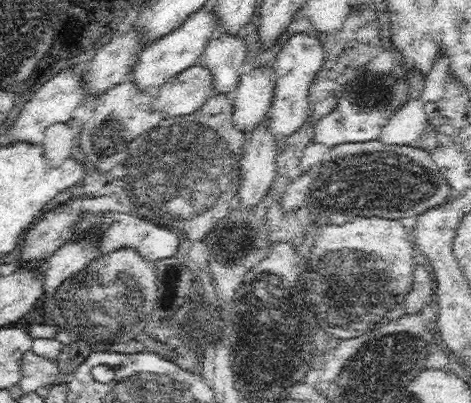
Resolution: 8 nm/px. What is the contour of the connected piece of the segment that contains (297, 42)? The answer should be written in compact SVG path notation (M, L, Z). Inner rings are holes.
M299 33L287 40L277 53L276 61L270 67L275 71L276 81L271 109L267 117L269 122L267 127L275 137L289 137L308 122L310 109L307 95L314 76L318 75L319 69L324 65L328 50L325 46L327 45L323 45L317 37Z

